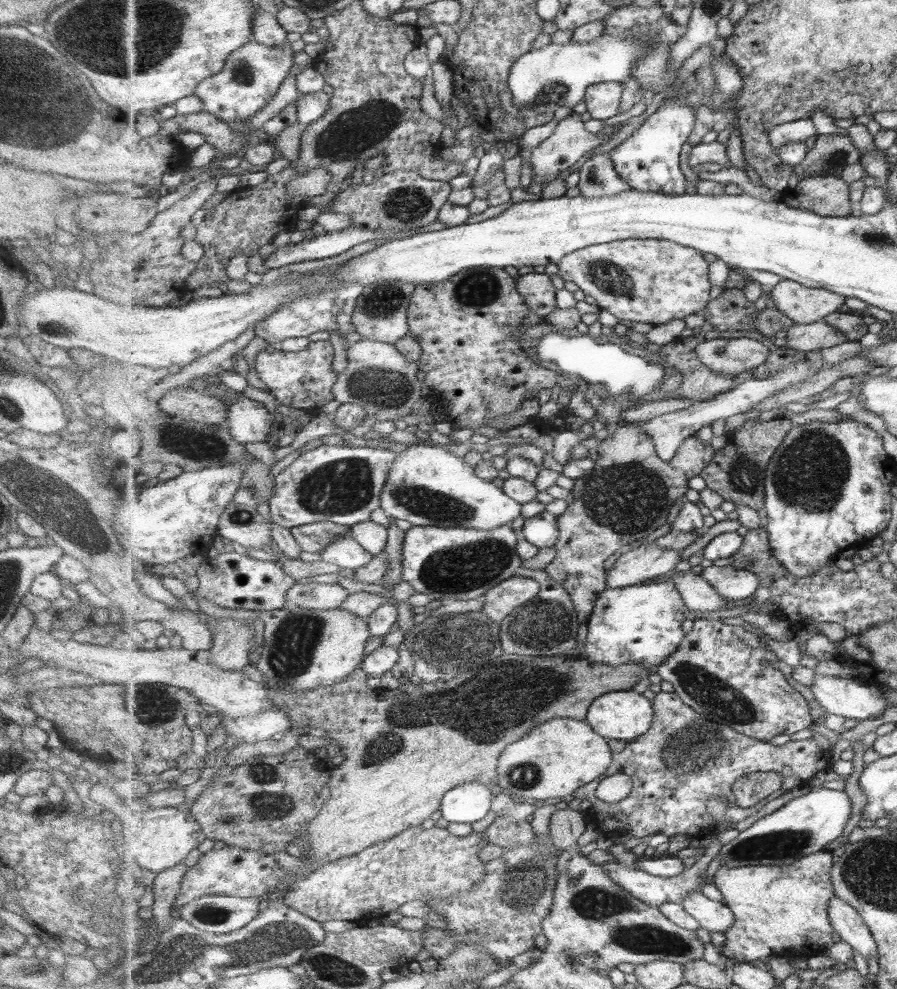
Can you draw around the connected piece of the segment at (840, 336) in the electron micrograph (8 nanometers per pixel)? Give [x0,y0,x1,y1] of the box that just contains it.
[784,320,849,352]

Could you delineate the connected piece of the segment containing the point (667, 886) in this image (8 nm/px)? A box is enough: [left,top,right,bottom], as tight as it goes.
[603,835,722,906]

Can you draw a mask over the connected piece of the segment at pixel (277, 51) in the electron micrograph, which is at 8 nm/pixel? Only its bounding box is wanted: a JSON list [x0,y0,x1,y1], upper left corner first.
[194,38,295,124]

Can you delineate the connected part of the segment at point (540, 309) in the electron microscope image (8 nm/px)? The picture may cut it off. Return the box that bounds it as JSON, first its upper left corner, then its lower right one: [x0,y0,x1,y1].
[517,273,558,316]

